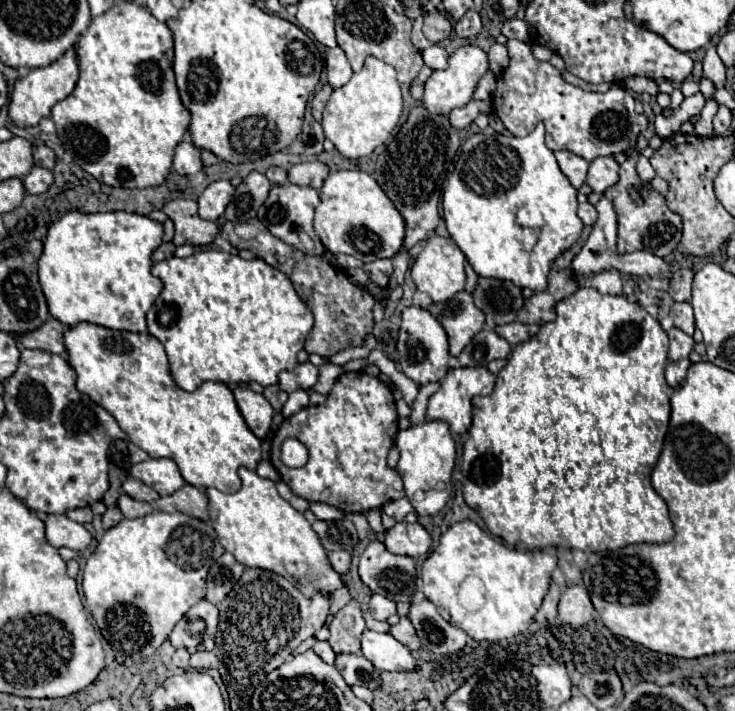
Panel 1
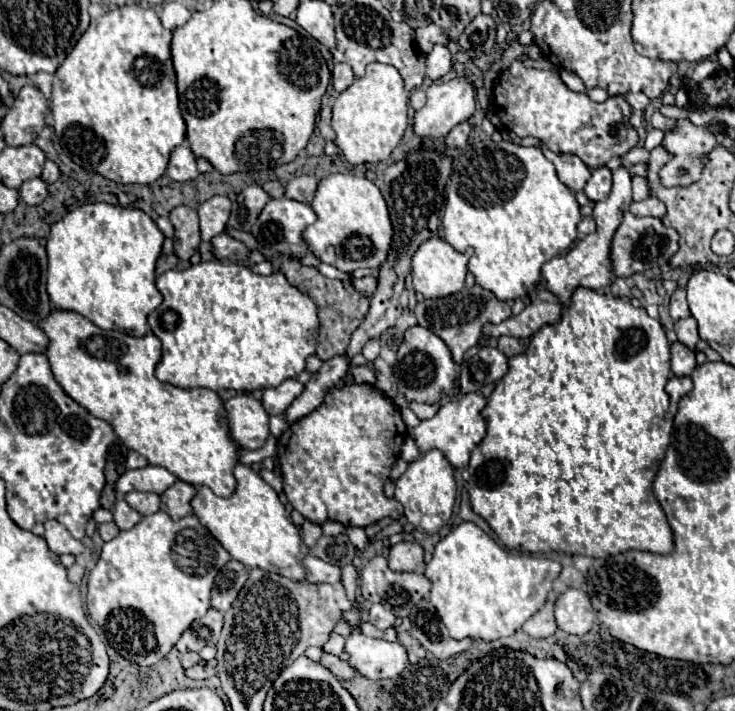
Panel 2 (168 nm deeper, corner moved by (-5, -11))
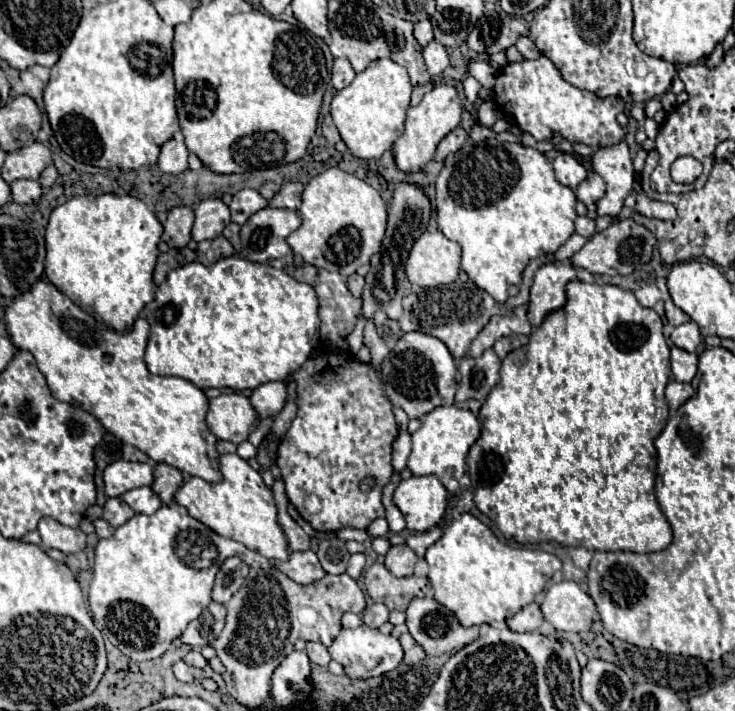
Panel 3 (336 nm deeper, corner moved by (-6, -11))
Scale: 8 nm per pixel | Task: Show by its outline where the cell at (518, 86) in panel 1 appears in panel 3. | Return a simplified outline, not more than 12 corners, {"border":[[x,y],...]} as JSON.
{"border":[[508,62],[494,100],[536,140],[618,144],[624,102]]}

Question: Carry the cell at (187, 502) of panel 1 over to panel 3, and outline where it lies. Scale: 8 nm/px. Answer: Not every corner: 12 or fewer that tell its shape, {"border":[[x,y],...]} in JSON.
{"border":[[154,464],[152,490],[164,504],[174,504],[182,472],[170,464]]}

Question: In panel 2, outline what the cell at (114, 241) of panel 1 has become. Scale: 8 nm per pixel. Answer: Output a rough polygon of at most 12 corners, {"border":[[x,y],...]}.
{"border":[[85,204],[53,224],[55,310],[147,334],[163,232]]}

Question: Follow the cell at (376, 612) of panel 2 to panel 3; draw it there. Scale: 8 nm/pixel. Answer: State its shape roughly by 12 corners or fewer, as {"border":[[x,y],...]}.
{"border":[[368,604],[362,622],[368,628],[380,628],[388,622],[384,604]]}

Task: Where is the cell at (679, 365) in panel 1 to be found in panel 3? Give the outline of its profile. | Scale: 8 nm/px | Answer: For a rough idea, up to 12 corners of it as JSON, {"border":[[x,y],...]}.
{"border":[[670,380],[666,400],[674,414],[692,394],[690,384]]}

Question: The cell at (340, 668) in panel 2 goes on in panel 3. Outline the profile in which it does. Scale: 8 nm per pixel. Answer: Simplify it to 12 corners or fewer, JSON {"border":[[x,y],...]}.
{"border":[[306,642],[306,654],[312,664],[328,666],[326,646]]}

